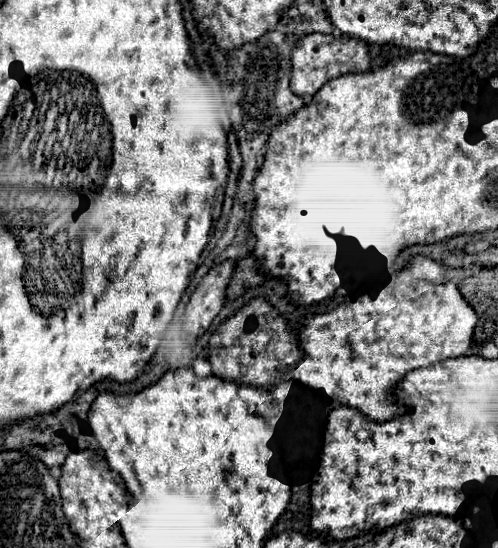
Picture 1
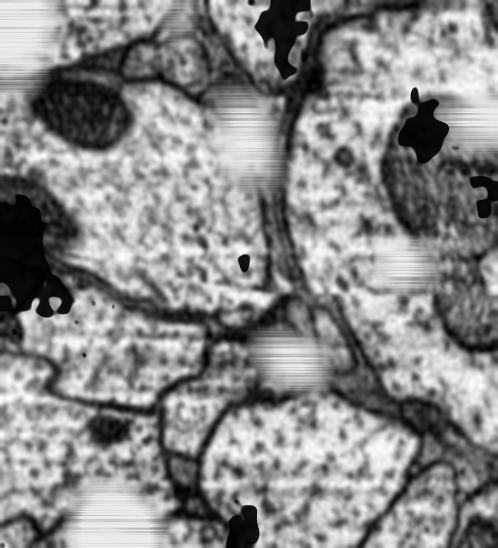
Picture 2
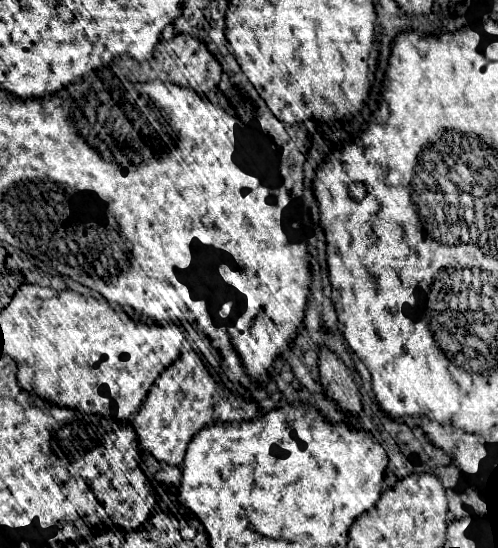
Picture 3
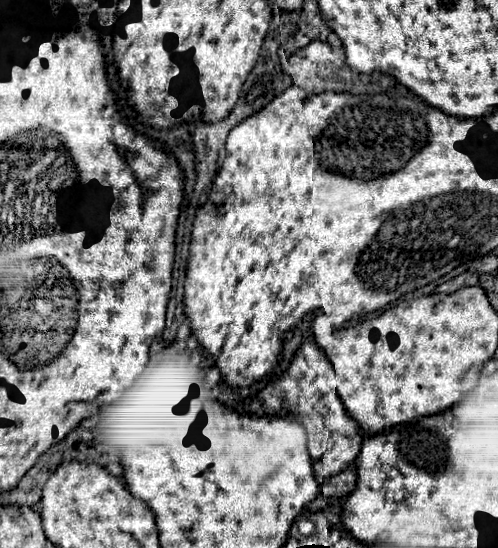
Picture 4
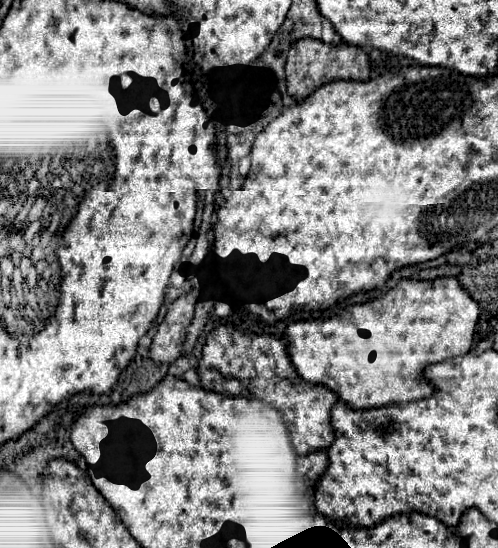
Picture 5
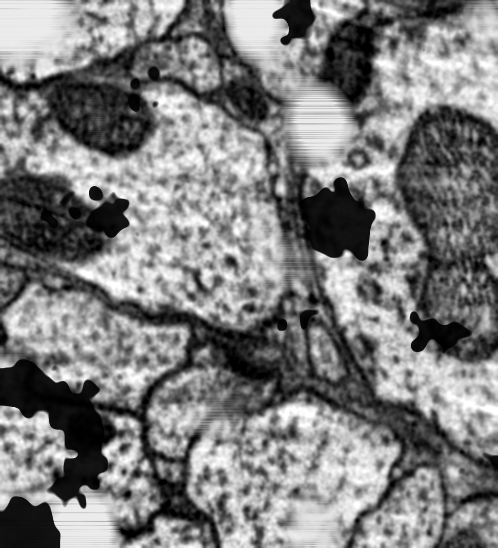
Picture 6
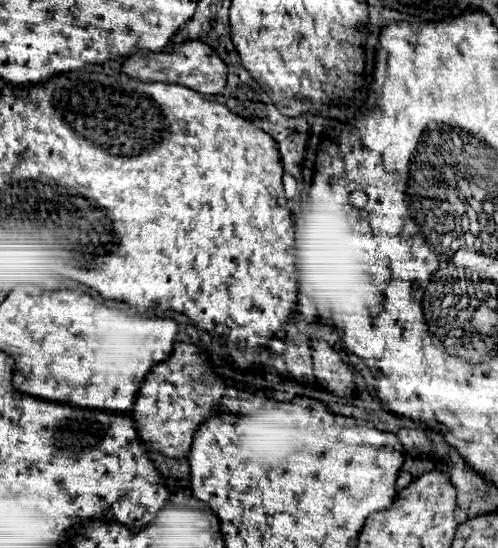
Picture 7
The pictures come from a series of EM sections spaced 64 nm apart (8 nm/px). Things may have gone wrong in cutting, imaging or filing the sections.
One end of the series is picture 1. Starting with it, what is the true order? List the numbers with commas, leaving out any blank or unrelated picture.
1, 5, 2, 6, 7, 3, 4

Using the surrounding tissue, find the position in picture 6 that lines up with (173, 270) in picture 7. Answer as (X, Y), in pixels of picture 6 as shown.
(178, 278)

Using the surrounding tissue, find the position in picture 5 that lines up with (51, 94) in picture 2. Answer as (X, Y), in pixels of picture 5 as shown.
(444, 96)

